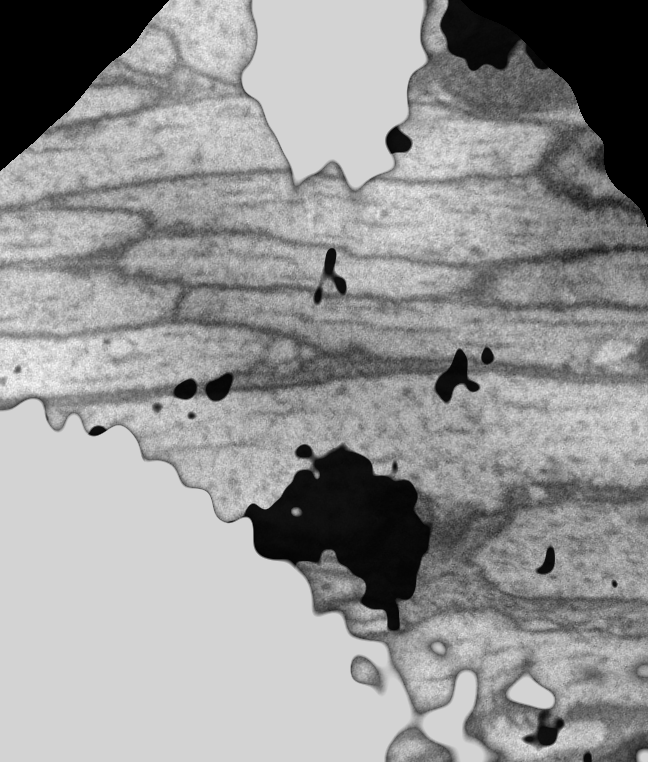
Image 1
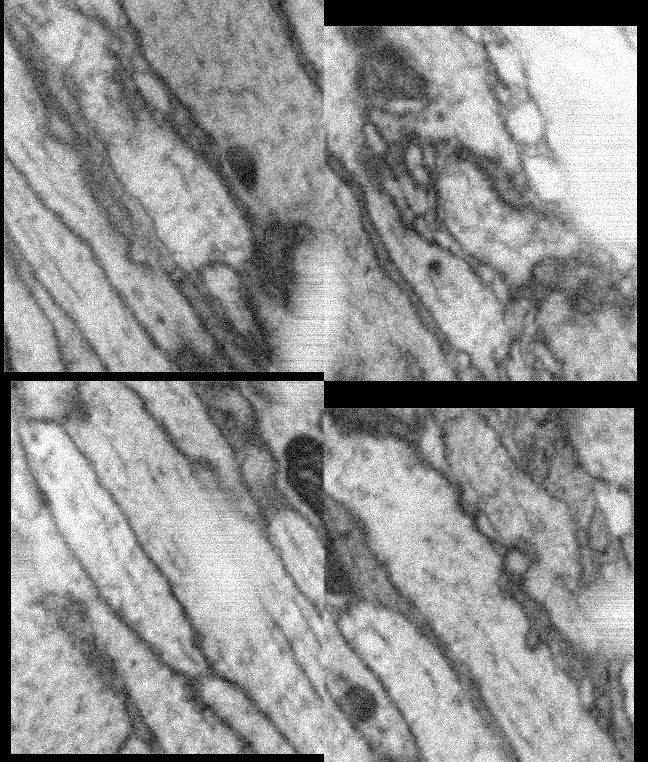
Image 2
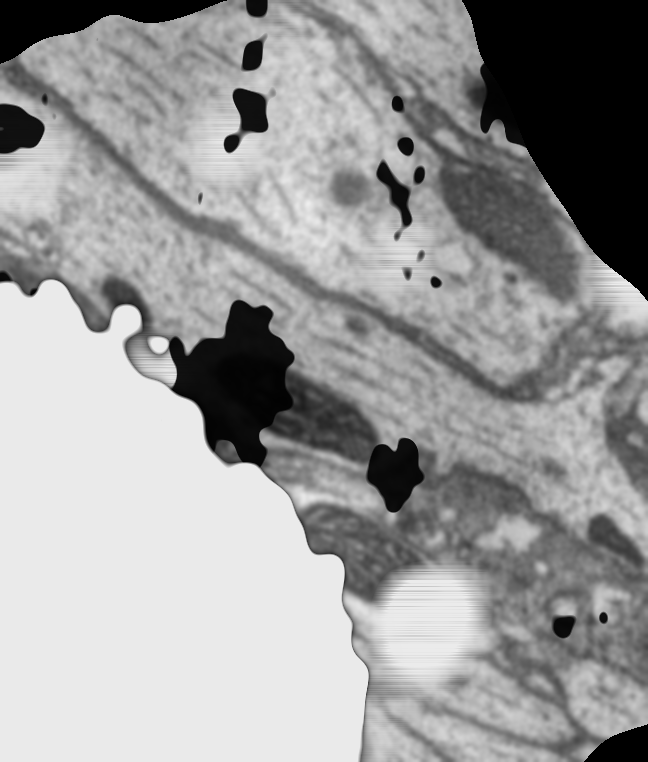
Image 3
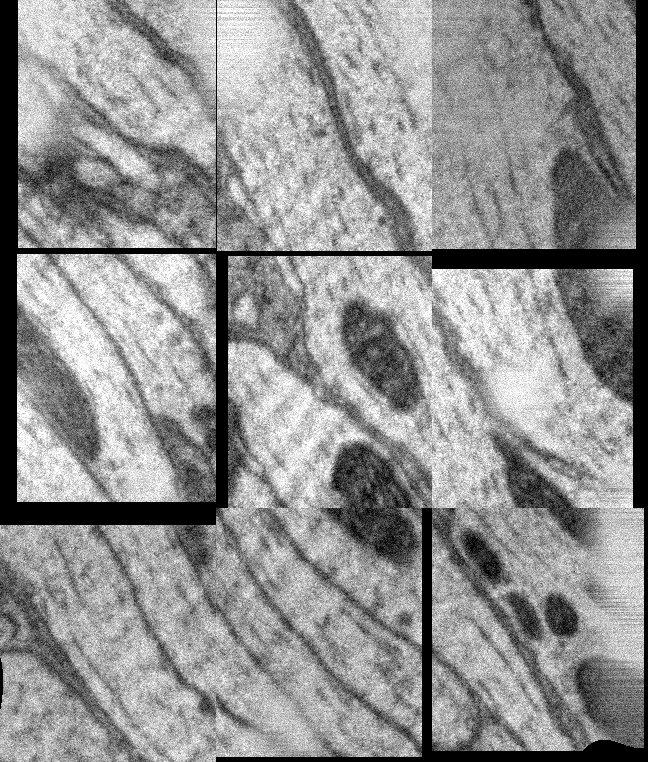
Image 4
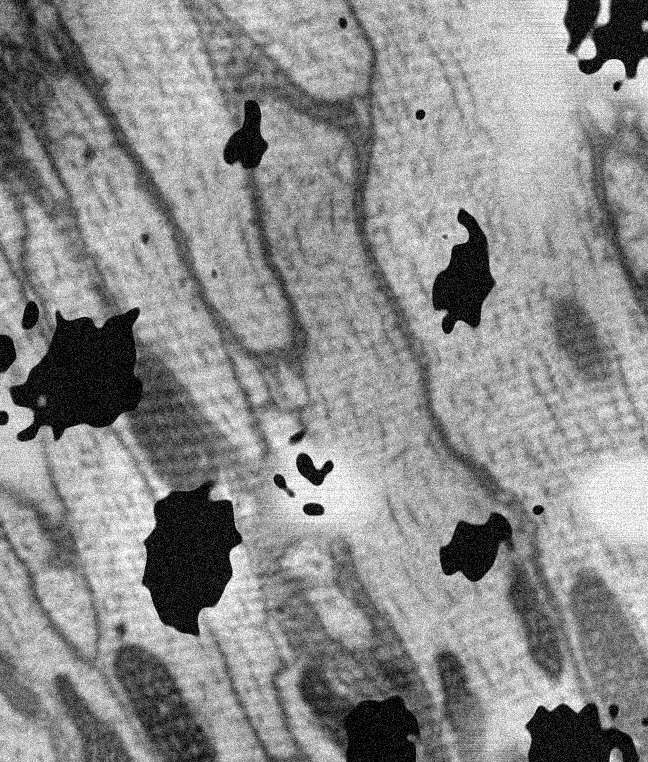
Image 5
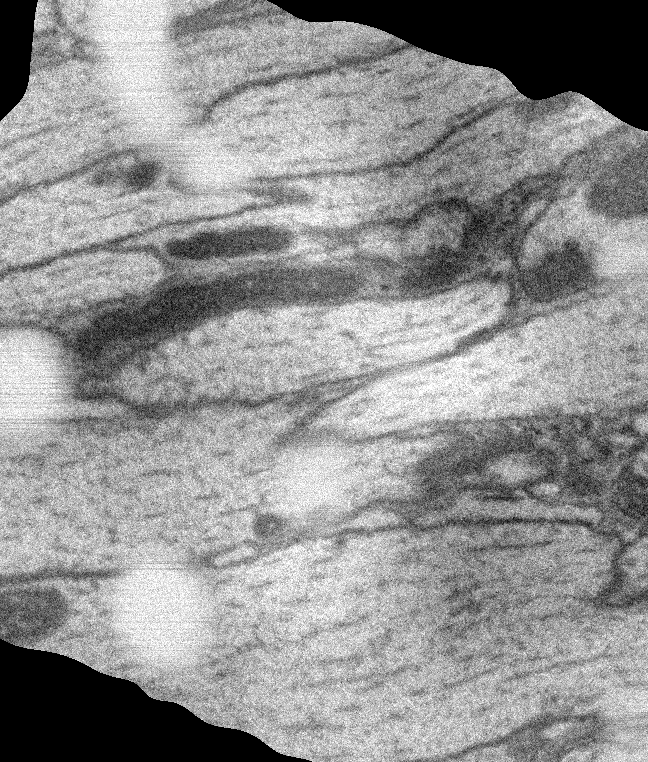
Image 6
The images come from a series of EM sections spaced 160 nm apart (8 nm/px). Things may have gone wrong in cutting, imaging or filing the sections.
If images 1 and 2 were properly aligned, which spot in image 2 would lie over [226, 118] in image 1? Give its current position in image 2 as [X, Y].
[163, 650]

